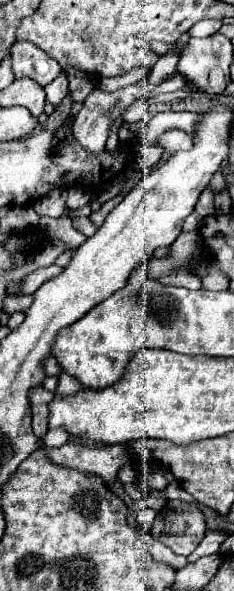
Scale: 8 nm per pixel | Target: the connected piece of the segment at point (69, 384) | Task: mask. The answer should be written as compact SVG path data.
M62 373L59 376L59 385L56 390L56 393L61 396L69 396L75 394L77 390L81 390L81 386L77 384L77 380L69 376L67 373Z

